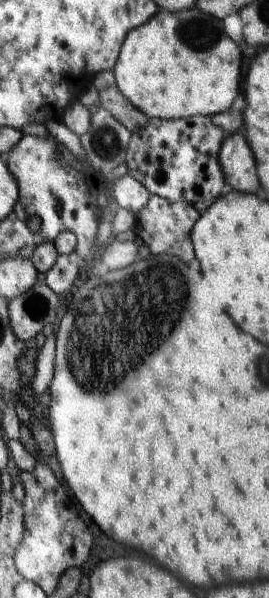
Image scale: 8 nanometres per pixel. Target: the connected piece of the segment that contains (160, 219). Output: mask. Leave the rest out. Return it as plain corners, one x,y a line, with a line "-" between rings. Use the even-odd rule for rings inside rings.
150,195
147,205
138,211
135,233
144,243
149,243
153,253
171,254
185,265
199,265
193,255
192,229
201,215
195,205
187,202
172,202
158,195

